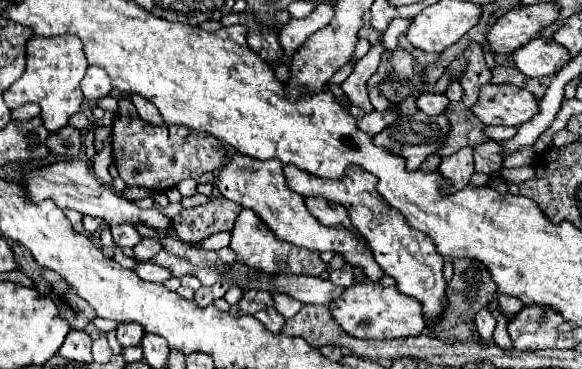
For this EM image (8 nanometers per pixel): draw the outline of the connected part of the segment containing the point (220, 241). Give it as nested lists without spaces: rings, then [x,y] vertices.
[[[219,232],[200,241],[200,246],[207,250],[219,250],[223,247],[228,247],[230,244],[230,239],[230,232]]]

